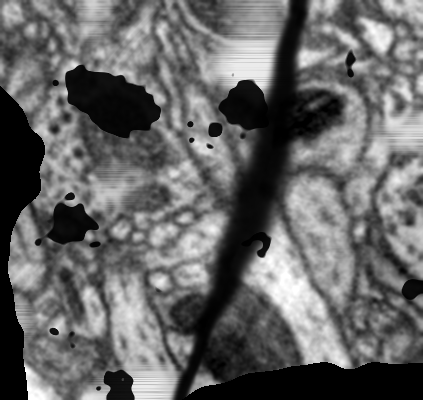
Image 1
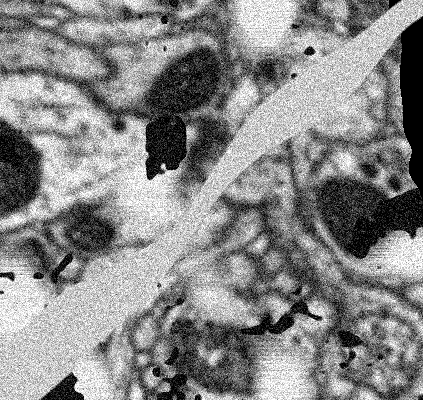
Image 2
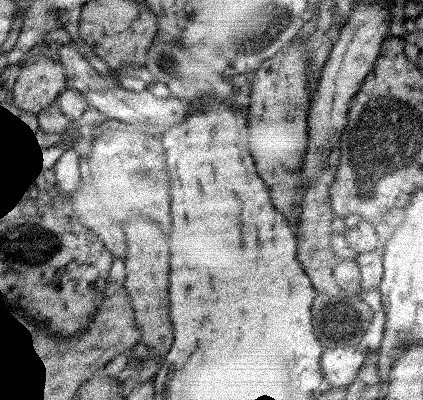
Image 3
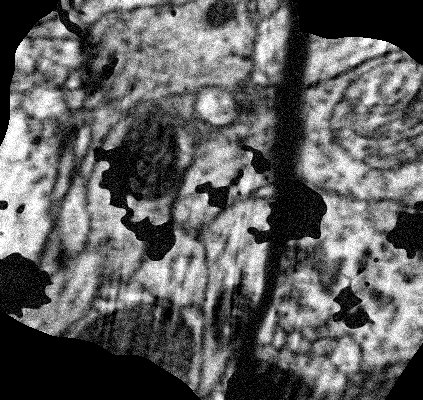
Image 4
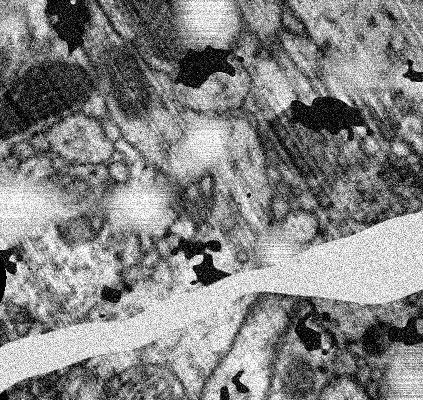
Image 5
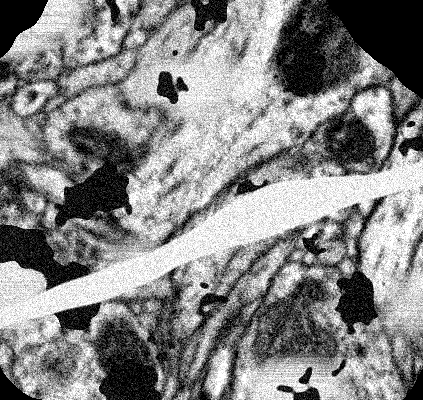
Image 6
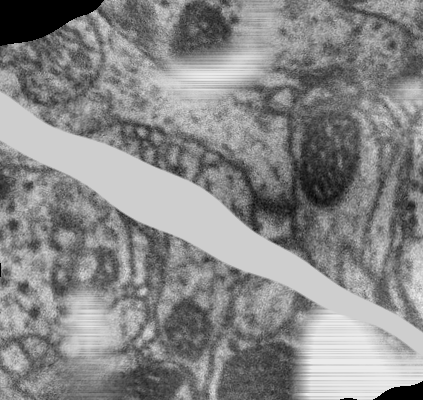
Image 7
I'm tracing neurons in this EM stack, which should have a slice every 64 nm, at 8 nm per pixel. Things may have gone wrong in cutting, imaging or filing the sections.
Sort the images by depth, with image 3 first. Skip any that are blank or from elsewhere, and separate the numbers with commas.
3, 6, 1, 2, 7, 4, 5

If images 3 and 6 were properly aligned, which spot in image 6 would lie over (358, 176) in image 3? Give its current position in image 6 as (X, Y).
(291, 298)

